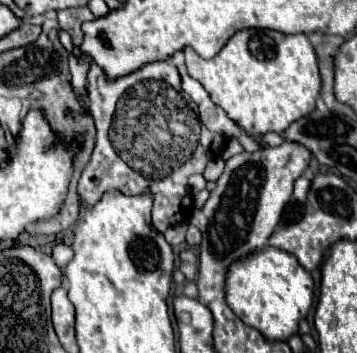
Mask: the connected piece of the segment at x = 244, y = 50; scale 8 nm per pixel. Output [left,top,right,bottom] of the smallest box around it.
[185,30,321,134]

